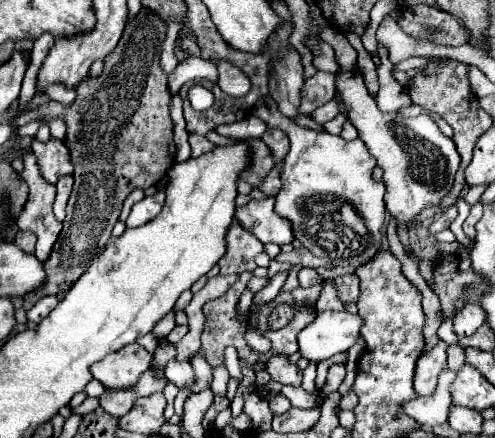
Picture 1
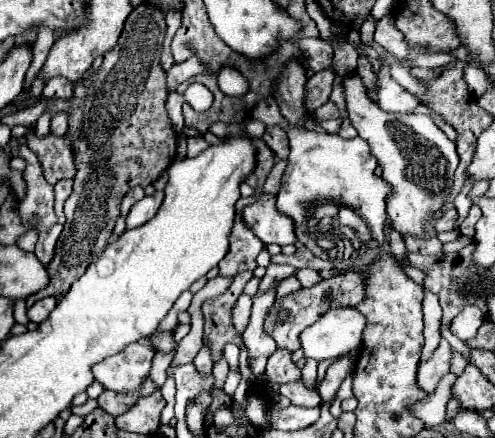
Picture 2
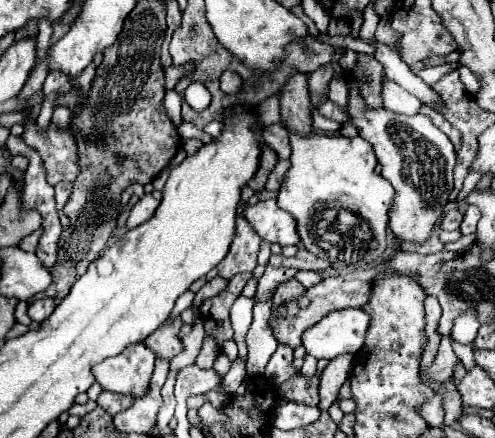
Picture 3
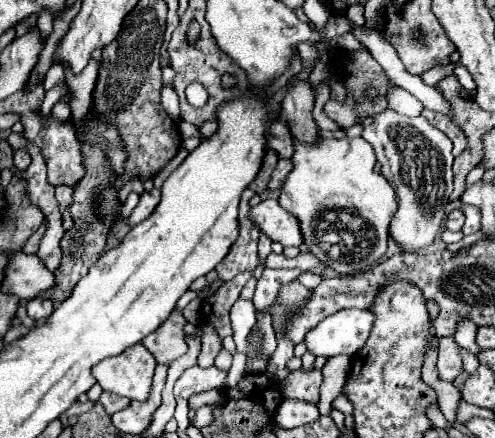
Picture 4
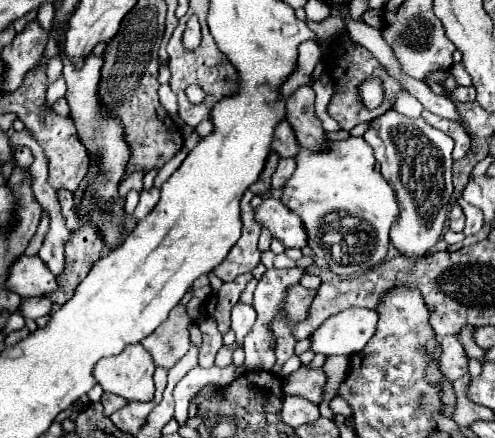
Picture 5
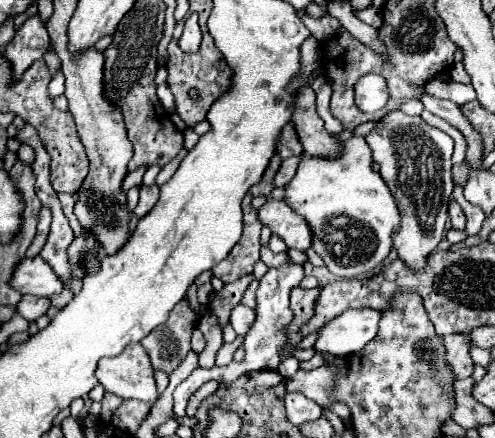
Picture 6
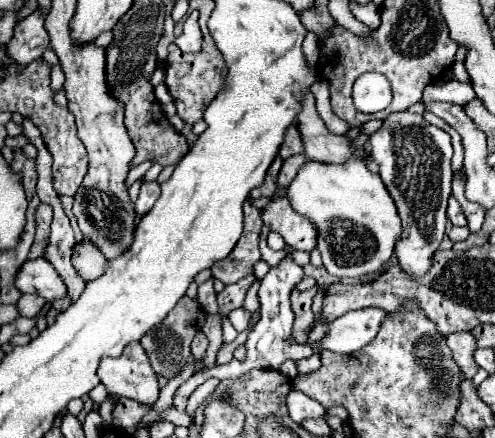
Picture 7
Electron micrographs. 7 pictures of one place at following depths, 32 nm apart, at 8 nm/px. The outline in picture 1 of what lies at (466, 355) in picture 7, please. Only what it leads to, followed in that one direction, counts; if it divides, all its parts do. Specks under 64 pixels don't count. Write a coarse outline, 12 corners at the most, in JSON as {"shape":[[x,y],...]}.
{"shape":[[440,340],[416,362],[414,386],[432,396],[448,368],[448,344]]}

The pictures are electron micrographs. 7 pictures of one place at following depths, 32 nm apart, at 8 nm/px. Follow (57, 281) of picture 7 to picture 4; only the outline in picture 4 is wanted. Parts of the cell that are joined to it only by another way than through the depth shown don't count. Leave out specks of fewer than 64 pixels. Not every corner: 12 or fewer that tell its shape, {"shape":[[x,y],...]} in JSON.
{"shape":[[16,252],[2,292],[30,300],[56,284],[38,256]]}

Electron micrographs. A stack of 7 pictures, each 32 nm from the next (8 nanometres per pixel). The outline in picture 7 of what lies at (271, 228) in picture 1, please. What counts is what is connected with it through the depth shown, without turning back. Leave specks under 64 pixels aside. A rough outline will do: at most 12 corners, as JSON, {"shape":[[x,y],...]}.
{"shape":[[288,198],[262,210],[264,224],[294,250],[314,250],[318,232]]}

